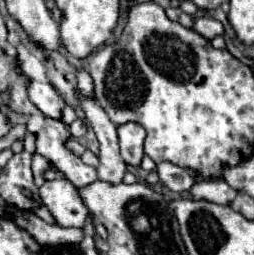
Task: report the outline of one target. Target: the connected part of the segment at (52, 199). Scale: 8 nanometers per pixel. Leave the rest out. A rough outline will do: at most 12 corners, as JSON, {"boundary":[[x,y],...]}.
{"boundary":[[67,179],[39,189],[59,227],[85,225],[89,209]]}

